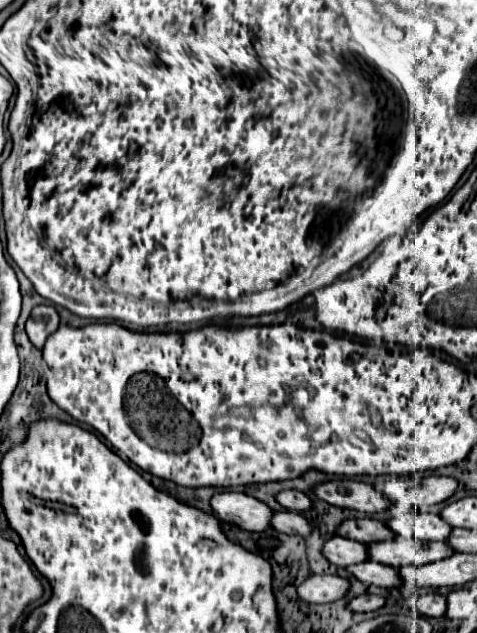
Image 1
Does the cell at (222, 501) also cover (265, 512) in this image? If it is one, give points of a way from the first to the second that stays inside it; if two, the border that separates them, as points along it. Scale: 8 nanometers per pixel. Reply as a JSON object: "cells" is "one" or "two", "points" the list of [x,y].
{"cells":"one","points":[[244,504]]}

